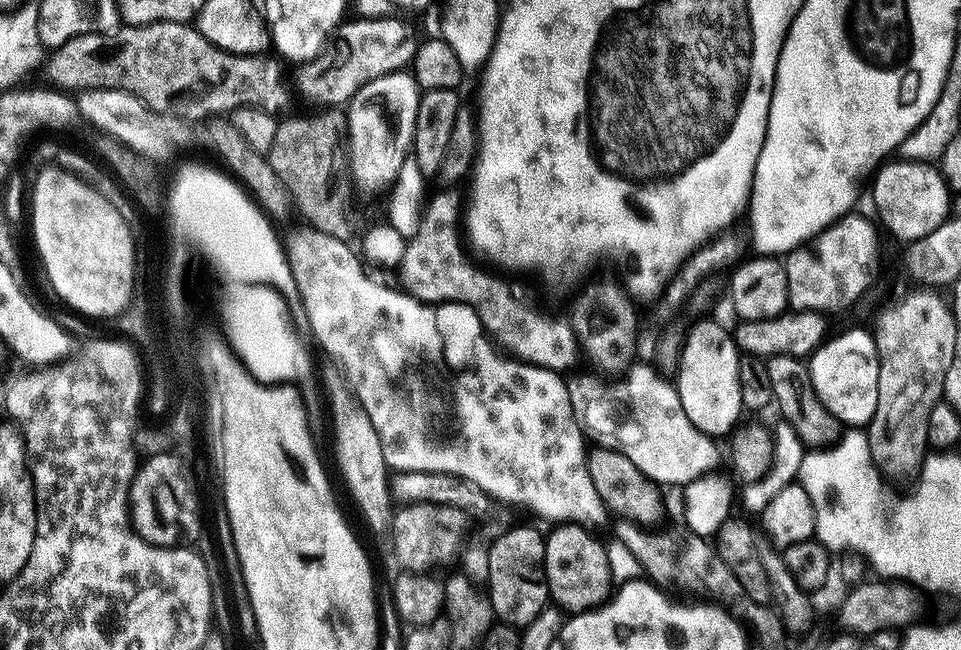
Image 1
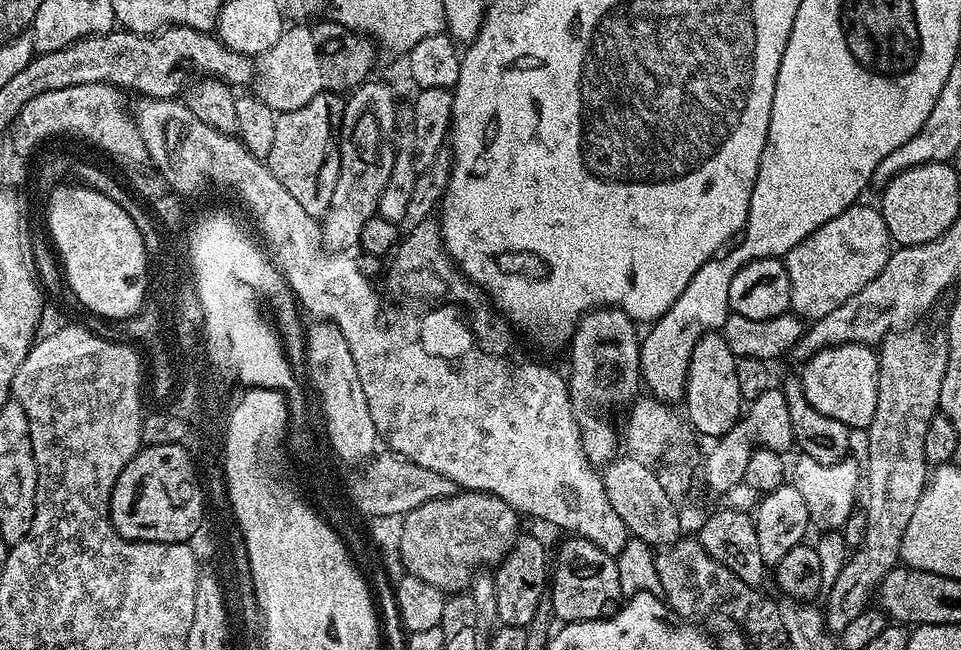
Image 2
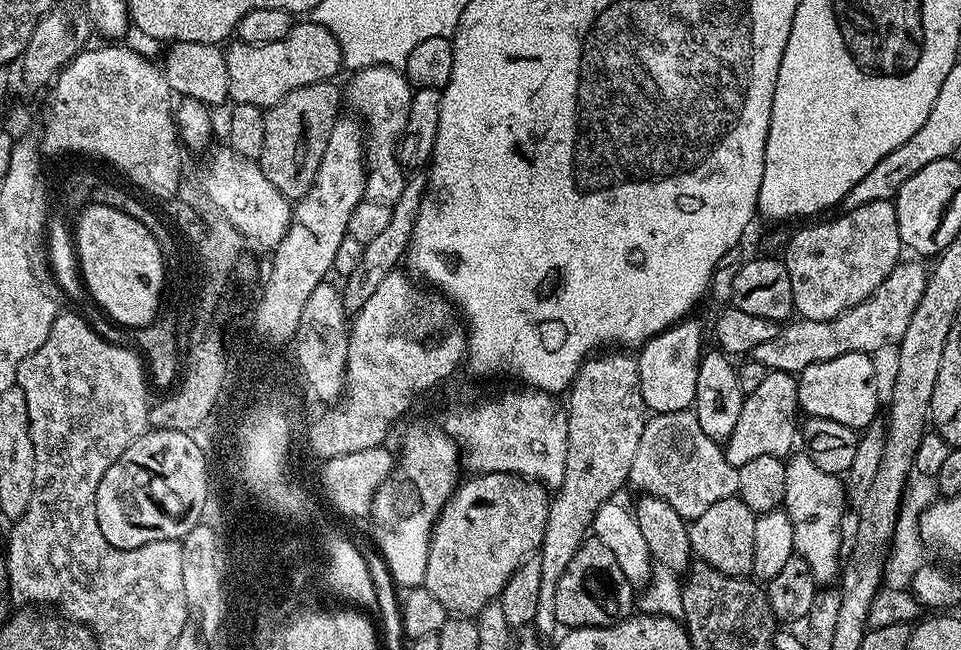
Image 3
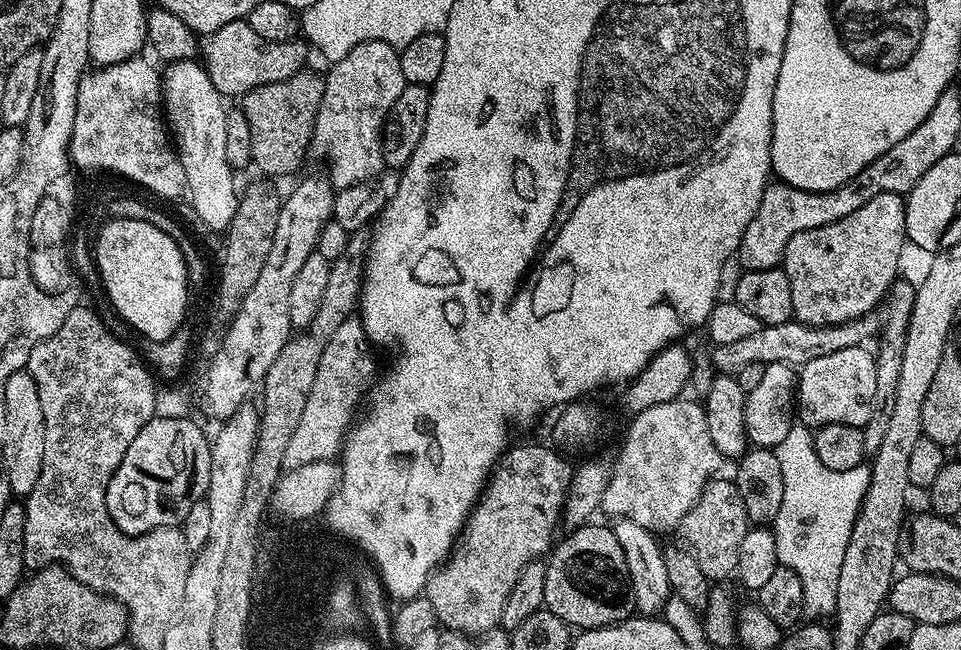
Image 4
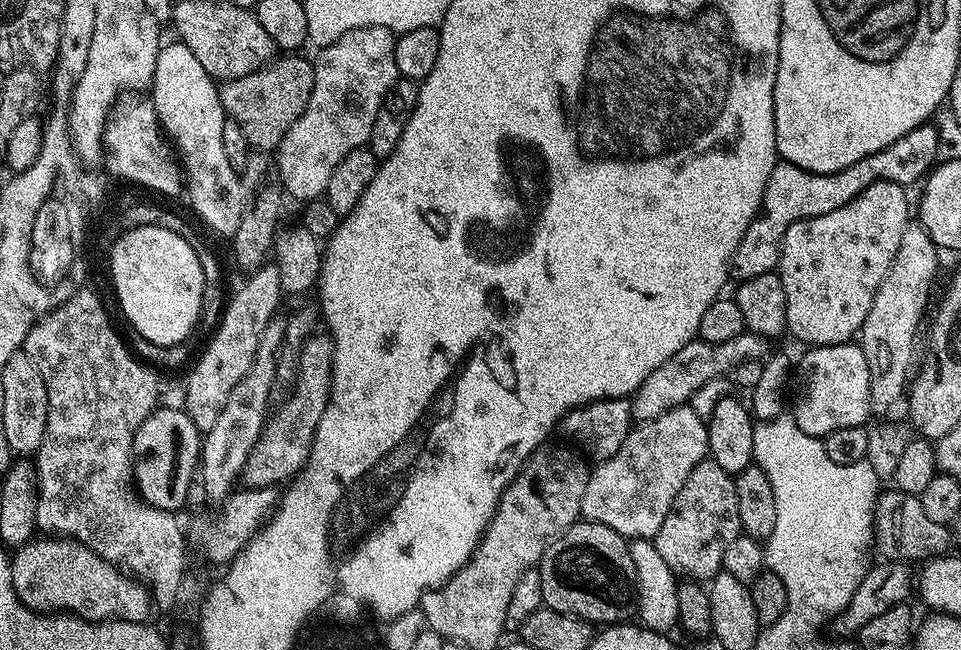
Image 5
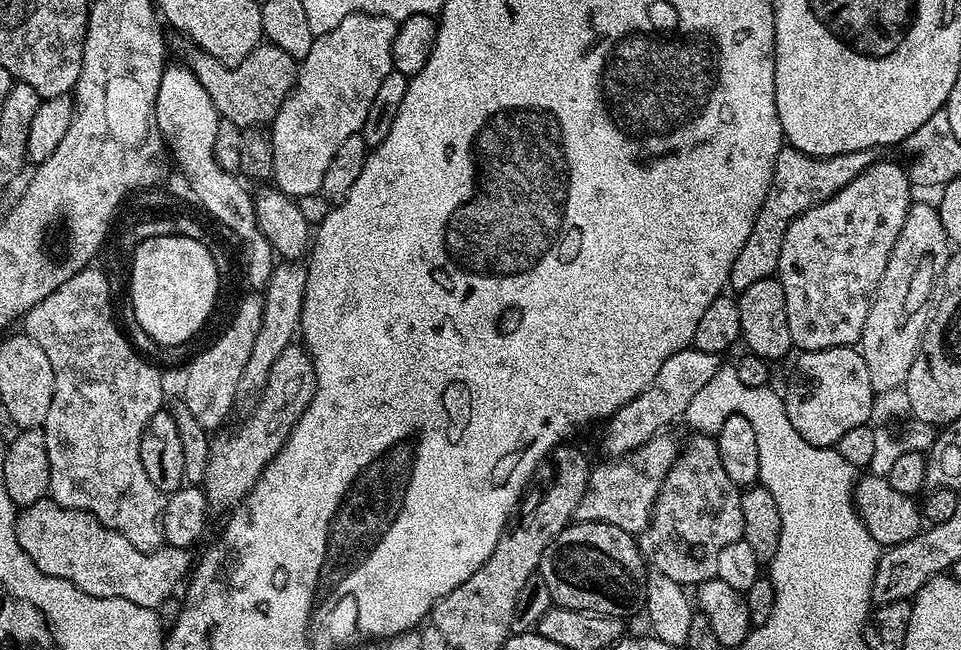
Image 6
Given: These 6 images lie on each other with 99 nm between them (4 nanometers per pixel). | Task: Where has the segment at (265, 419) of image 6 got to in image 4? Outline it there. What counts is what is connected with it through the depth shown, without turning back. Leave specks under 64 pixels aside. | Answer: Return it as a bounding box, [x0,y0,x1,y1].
[284,318,373,468]

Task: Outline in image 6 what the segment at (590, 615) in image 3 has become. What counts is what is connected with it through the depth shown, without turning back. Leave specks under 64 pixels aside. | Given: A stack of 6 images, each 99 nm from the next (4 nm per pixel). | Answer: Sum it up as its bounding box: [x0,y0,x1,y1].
[538,522,648,618]

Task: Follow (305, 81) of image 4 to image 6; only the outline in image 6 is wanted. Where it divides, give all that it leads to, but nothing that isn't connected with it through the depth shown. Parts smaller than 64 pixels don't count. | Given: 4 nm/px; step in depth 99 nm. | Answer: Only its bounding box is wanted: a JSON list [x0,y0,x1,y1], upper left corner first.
[182,42,298,130]

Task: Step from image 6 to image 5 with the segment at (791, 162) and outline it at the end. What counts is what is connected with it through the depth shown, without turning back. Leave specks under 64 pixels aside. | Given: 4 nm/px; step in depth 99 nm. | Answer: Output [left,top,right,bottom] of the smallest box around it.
[731,122,939,282]

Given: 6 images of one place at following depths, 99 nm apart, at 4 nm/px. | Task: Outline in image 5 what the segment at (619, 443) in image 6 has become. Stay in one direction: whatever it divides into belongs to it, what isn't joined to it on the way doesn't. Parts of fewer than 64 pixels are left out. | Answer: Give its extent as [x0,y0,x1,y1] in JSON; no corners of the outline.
[630,330,770,422]

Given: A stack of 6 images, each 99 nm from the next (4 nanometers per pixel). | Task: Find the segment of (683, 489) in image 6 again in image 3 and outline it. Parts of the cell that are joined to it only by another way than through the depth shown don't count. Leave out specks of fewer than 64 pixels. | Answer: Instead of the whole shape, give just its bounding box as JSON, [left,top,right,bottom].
[688,495,757,577]

